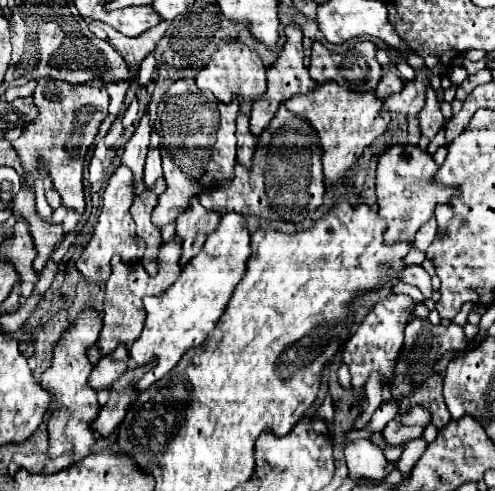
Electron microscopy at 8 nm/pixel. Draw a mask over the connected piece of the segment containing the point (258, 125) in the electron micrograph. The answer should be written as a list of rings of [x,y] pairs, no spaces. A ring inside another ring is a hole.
[[[294,25],[286,27],[286,45],[280,51],[280,57],[276,59],[276,63],[266,71],[266,79],[268,79],[268,91],[262,99],[258,99],[258,103],[252,105],[252,113],[250,113],[250,133],[258,139],[260,133],[268,127],[268,123],[274,119],[278,107],[288,101],[294,95],[300,93],[310,93],[316,89],[314,79],[308,75],[308,69],[304,65],[304,53],[302,53],[302,31]]]

